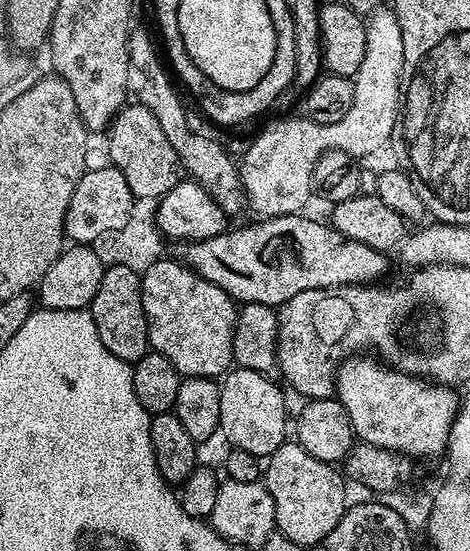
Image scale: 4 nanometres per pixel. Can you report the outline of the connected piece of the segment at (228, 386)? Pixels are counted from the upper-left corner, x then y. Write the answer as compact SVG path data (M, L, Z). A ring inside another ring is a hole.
M234 366L220 380L219 428L225 434L229 447L247 449L247 453L258 457L268 457L275 453L286 441L285 435L285 395L269 380L263 371Z

